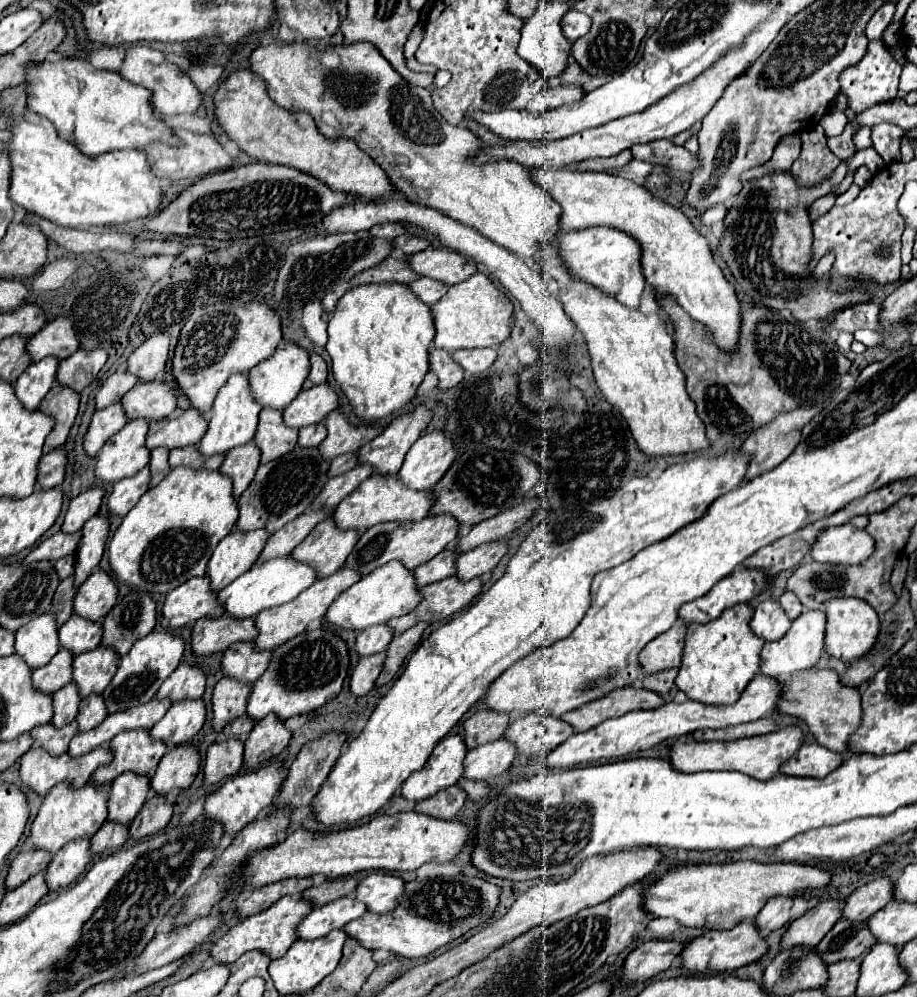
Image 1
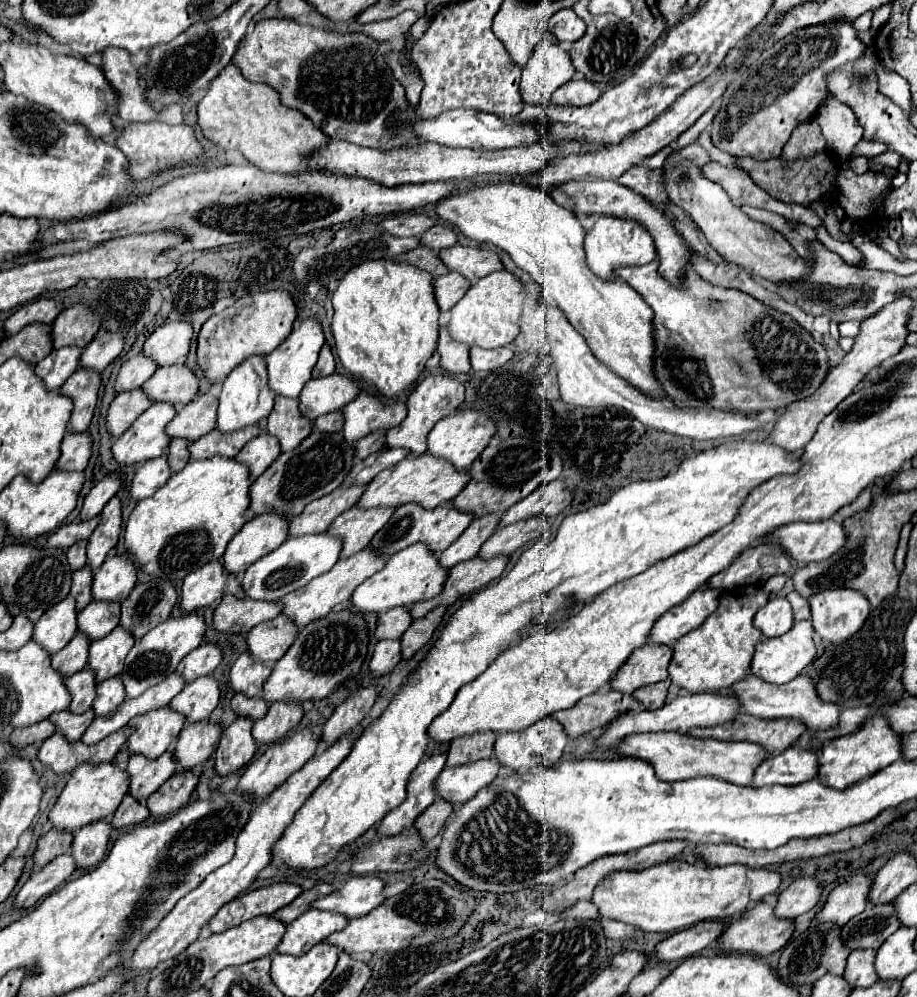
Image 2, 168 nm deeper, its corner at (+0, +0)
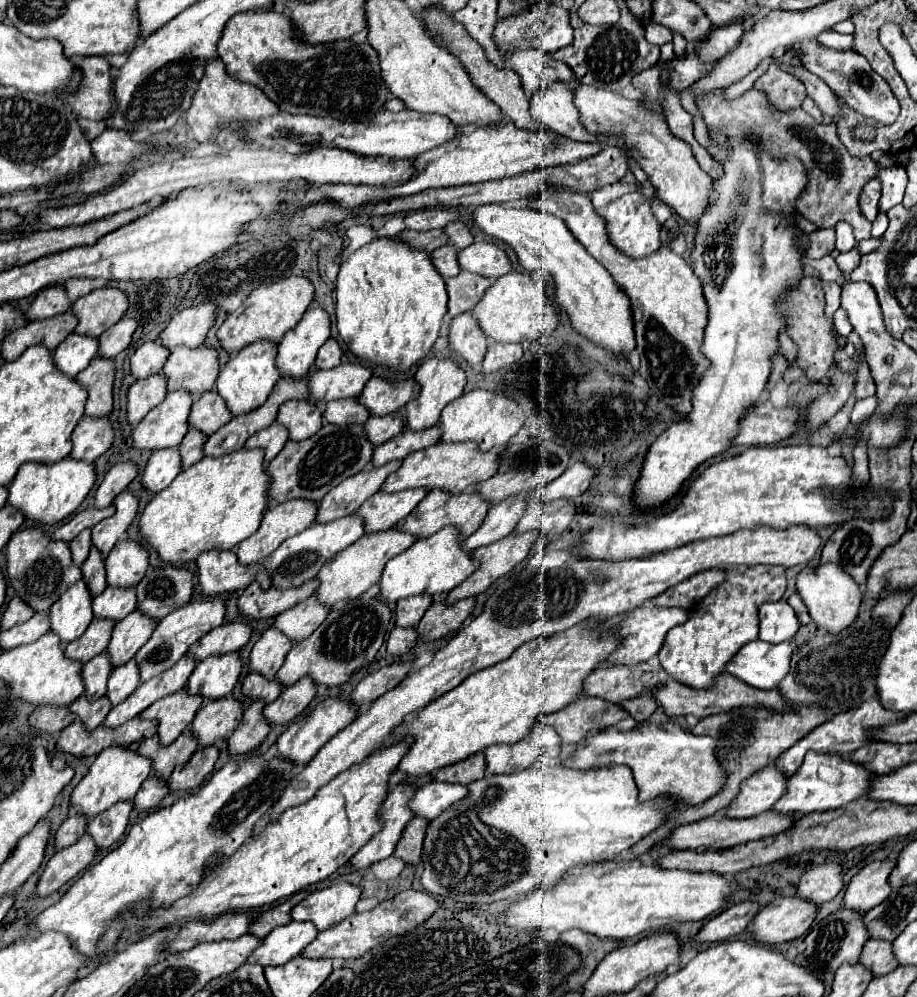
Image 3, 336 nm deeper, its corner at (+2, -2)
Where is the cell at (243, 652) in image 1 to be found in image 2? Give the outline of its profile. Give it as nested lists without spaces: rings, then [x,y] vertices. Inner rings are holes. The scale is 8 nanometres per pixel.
[[[280,614],[274,620],[262,622],[248,632],[248,650],[256,660],[274,666],[294,644],[298,630],[298,626],[290,626],[290,622],[286,622],[286,618]]]

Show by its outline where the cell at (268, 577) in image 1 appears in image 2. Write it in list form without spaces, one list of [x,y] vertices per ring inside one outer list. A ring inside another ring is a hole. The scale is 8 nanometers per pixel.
[[[326,532],[292,536],[274,552],[266,554],[246,570],[242,578],[242,588],[252,600],[278,600],[298,590],[300,586],[306,586],[306,582],[310,582],[312,578],[328,572],[338,562],[340,550],[342,542],[338,542],[338,538],[330,538],[330,534]]]

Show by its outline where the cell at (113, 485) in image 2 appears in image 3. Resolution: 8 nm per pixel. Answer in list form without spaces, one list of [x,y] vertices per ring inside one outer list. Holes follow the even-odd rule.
[[[124,462],[124,464],[116,464],[112,466],[102,484],[98,486],[96,494],[94,494],[94,508],[108,508],[112,504],[112,500],[134,480],[138,468],[134,462]]]

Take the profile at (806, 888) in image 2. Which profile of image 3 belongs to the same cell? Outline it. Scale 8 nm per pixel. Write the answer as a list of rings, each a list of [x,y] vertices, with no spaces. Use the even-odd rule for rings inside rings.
[[[838,864],[810,868],[798,882],[798,896],[814,906],[830,902],[842,890],[842,870]]]

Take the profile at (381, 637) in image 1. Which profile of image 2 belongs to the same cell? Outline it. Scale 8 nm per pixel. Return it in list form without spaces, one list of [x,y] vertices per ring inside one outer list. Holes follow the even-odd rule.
[[[398,606],[398,610],[386,610],[378,618],[378,628],[376,628],[376,638],[386,640],[386,638],[402,638],[402,634],[408,630],[412,624],[410,618],[410,606]]]

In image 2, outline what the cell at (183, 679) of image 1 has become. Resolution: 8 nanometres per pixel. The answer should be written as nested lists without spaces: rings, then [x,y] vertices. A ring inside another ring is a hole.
[[[204,642],[196,650],[192,650],[190,654],[186,654],[182,658],[176,672],[182,674],[186,682],[192,682],[192,680],[196,680],[200,676],[208,676],[210,672],[214,672],[220,662],[222,662],[220,646]]]

